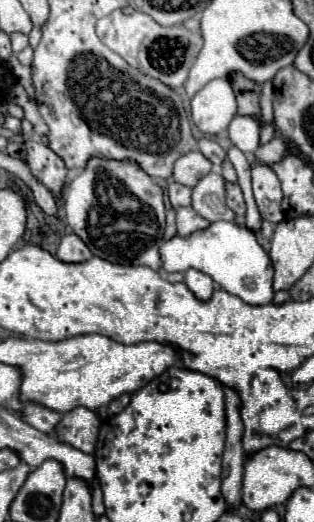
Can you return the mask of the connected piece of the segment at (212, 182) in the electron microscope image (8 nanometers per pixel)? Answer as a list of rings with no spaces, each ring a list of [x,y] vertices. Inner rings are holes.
[[[208,173],[198,185],[192,189],[192,207],[198,215],[214,221],[234,221],[232,209],[226,205],[224,197],[224,177],[216,173]]]

